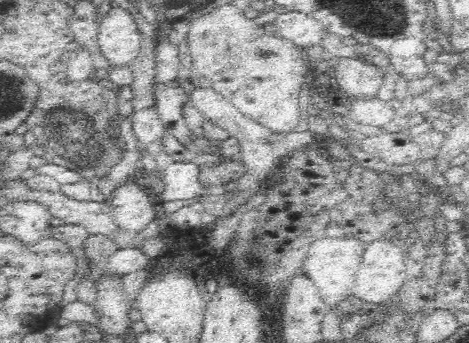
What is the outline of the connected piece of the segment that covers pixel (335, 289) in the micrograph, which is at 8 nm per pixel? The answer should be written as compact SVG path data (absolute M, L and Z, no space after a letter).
M344 236L344 238L336 238L336 240L322 238L308 247L310 247L308 250L310 254L308 254L308 260L304 261L301 272L316 285L326 306L331 308L335 304L340 304L350 294L350 288L354 286L352 274L360 266L360 260L364 254L364 242L350 238L350 236Z

